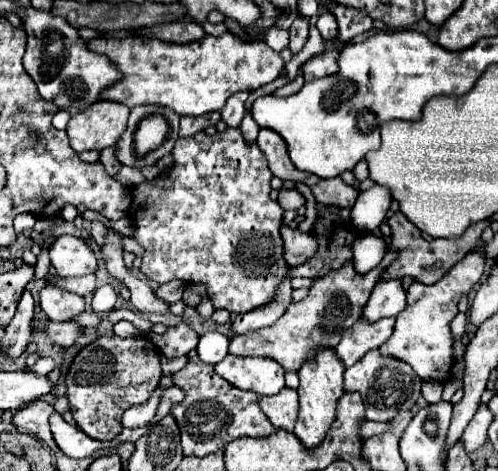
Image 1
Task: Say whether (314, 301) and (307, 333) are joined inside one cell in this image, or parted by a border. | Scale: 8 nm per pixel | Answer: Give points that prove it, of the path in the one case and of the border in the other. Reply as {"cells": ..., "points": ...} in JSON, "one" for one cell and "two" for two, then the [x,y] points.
{"cells":"one","points":[[311,317]]}

